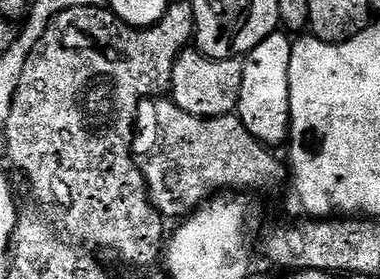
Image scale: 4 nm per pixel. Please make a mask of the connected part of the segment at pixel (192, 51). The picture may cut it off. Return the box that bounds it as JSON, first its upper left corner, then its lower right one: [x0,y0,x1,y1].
[169,47,244,117]

